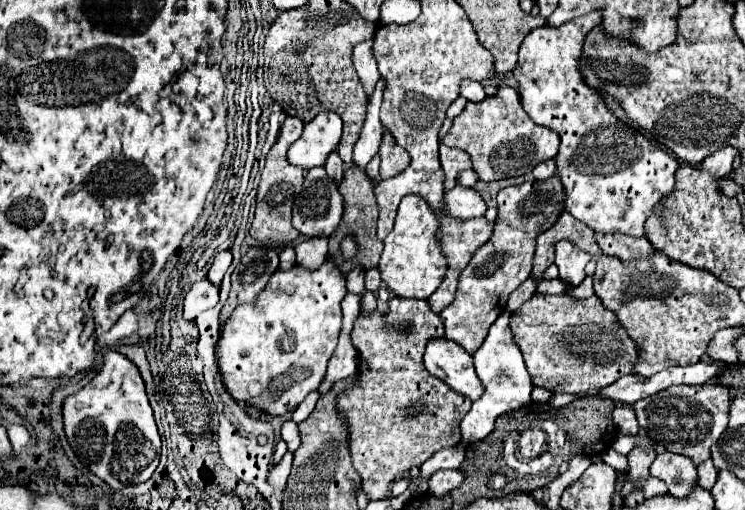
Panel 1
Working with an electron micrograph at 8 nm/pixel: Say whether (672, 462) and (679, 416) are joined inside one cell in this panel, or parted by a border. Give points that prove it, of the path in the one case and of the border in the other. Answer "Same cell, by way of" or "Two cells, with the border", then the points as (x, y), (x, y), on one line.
Two cells, with the border (661, 450), (668, 449), (669, 451), (686, 455), (693, 462), (693, 465), (695, 465), (695, 467), (697, 468)

